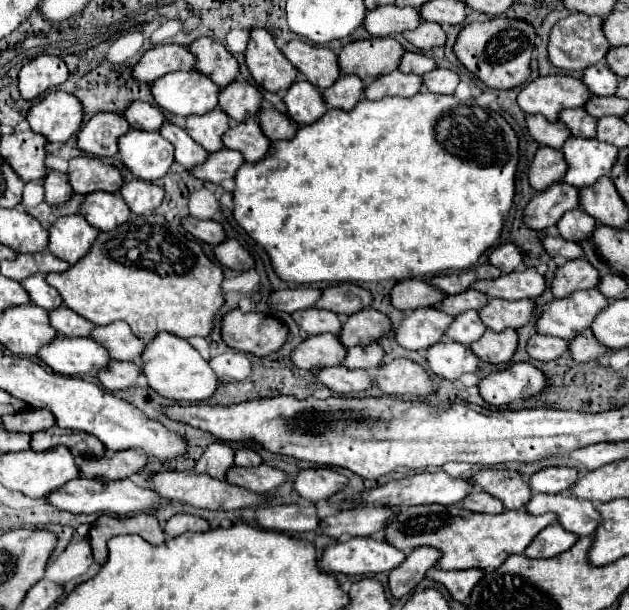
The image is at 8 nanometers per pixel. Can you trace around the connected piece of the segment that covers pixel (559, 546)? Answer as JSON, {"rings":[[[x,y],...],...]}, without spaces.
{"rings":[[[559,523],[545,527],[535,539],[533,543],[529,543],[529,547],[525,549],[527,557],[555,557],[561,555],[563,551],[571,549],[577,541],[577,535],[565,531]]]}

